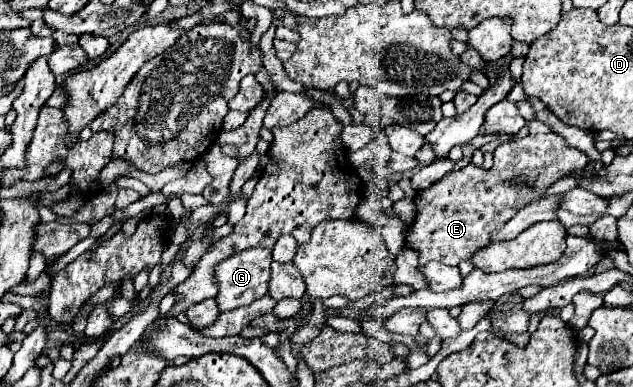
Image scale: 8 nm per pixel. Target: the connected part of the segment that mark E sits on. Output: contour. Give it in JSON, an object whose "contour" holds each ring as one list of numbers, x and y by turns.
{"contour":[[538,119,526,121,528,135,512,143,502,143,494,151,494,167,484,171,466,165,462,171,448,173,432,187,416,195,416,219,408,233,408,247,420,255,420,265,440,261,444,265,458,265,470,259,478,249,486,247,490,235,498,231,516,211,540,197,546,189,564,177,568,171,584,169,590,157,556,135]]}

